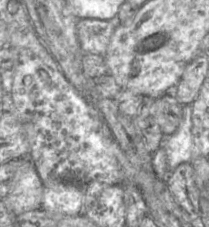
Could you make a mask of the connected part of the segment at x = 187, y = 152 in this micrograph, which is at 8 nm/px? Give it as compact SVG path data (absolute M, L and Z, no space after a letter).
M183 105L183 118L178 129L172 135L166 136L162 145L166 151L170 172L182 163L191 162L193 148L192 105Z

